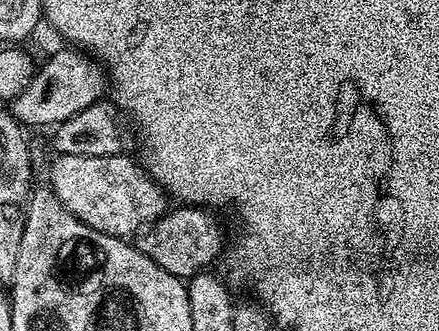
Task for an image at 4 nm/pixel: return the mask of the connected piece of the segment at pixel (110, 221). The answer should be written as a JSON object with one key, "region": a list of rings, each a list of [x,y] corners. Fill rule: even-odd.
{"region":[[[58,155],[50,165],[48,188],[88,227],[104,235],[133,238],[167,212],[167,194],[147,175],[133,156]]]}

